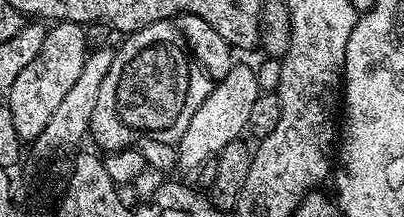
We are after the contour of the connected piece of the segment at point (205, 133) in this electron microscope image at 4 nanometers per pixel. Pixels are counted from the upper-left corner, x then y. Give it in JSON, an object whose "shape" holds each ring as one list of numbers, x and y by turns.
{"shape":[[232,65,230,72,226,72,223,80,217,82,216,87,208,93,206,100,202,100,198,112,190,116,190,124,186,124,186,132,182,132,176,146,179,169,199,171,200,166,213,161,222,148,226,148,226,144,237,141,243,135,240,133,249,129,250,112,261,93,260,82,250,67]]}

